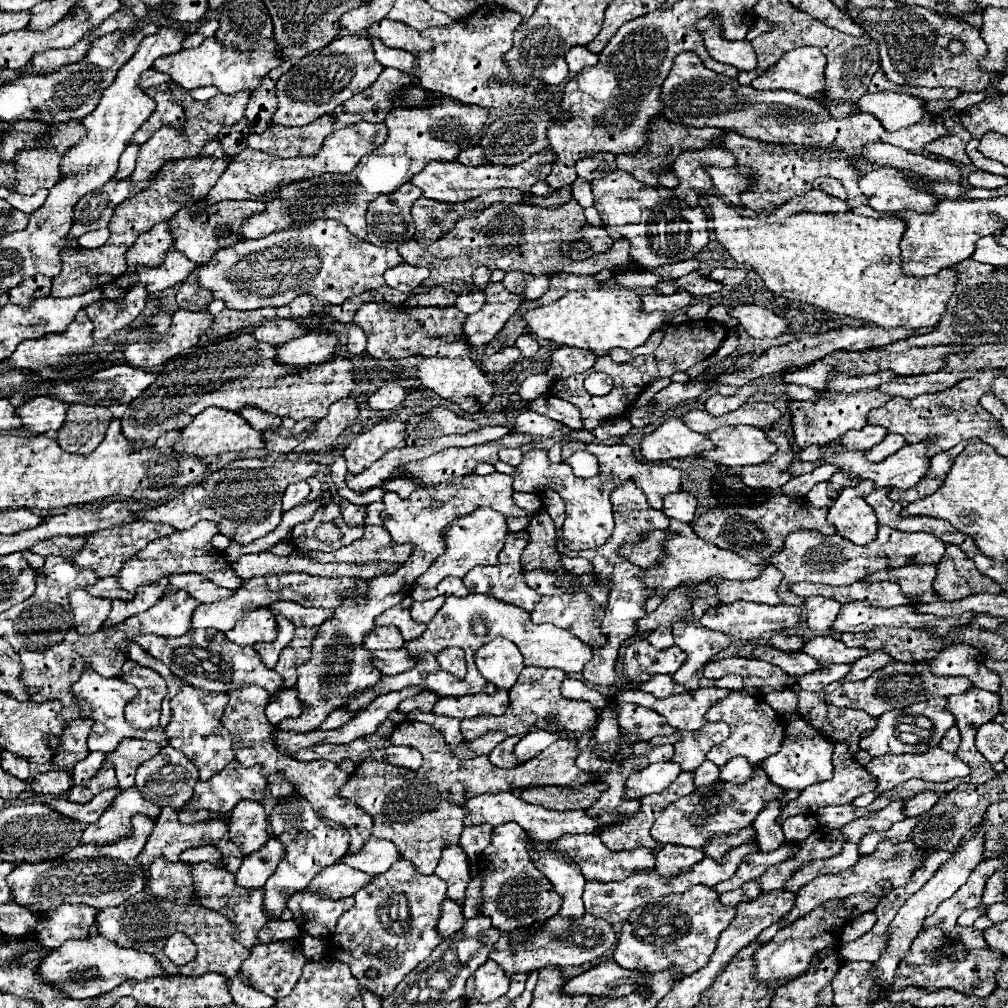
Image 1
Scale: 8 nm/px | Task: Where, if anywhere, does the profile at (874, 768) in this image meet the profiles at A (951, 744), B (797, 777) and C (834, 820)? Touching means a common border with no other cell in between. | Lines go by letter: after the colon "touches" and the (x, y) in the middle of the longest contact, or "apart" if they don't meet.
A: touches (946, 751)
B: apart
C: touches (864, 806)

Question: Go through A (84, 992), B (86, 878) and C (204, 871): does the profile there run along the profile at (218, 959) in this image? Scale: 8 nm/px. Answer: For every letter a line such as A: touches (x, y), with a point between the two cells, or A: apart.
A: touches (132, 949)
B: touches (123, 901)
C: touches (229, 920)

